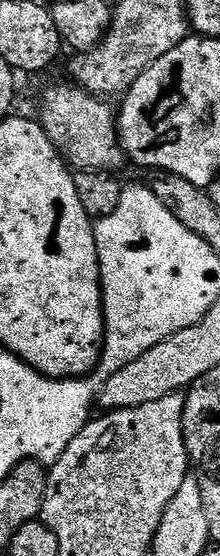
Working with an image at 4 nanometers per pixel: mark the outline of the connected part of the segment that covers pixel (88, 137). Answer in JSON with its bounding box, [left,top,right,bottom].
[39,86,123,172]

